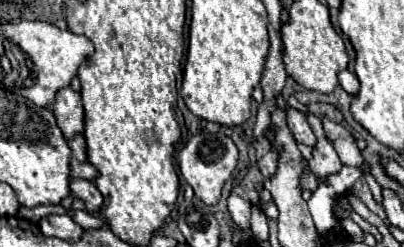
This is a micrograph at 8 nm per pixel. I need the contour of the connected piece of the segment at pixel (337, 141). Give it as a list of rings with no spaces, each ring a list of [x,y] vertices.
[[[320,117],[322,119],[323,129],[327,139],[332,143],[340,161],[344,165],[352,165],[352,167],[362,167],[364,159],[360,155],[360,149],[356,145],[354,135],[336,121],[328,119],[328,117]]]

